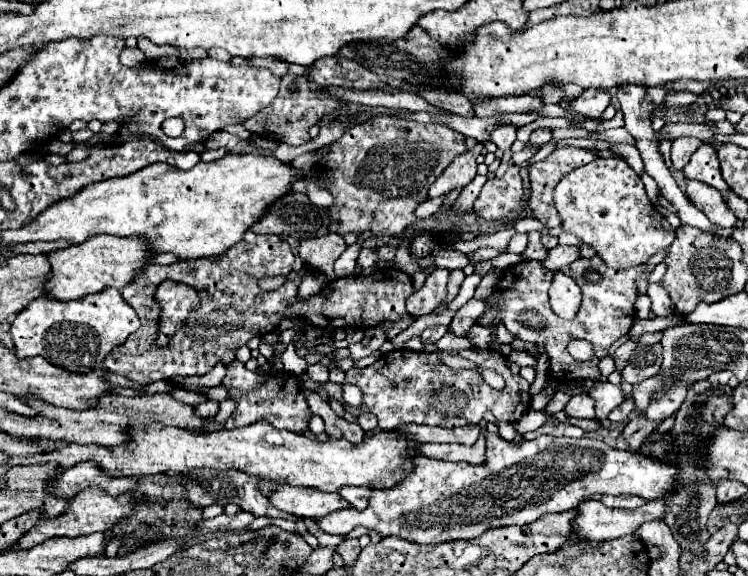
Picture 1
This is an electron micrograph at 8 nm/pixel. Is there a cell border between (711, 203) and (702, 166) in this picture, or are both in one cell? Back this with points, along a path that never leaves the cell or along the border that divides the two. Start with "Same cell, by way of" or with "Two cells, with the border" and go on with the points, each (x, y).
Two cells, with the border (686, 178), (689, 178), (690, 180), (694, 179), (709, 184), (710, 186), (713, 186), (713, 189), (718, 189), (721, 192), (721, 197), (725, 199)

